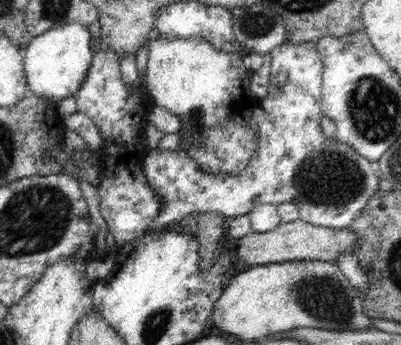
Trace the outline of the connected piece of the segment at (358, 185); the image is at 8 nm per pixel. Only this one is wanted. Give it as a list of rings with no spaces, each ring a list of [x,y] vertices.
[[[285,41],[285,43],[275,47],[270,53],[272,56],[272,64],[270,67],[270,80],[267,95],[264,98],[260,98],[257,105],[254,107],[254,111],[250,112],[250,129],[258,135],[258,148],[244,168],[241,168],[236,174],[225,174],[225,172],[211,174],[211,172],[205,172],[197,168],[197,164],[195,164],[185,152],[179,152],[179,150],[147,150],[145,159],[141,161],[143,162],[143,170],[145,170],[145,183],[149,184],[149,186],[155,190],[157,196],[161,196],[161,213],[159,213],[159,217],[157,217],[155,221],[149,223],[145,233],[169,227],[174,221],[180,221],[183,217],[189,218],[189,215],[197,210],[199,210],[199,212],[217,210],[219,214],[223,214],[223,216],[230,220],[239,215],[249,213],[260,203],[272,203],[277,206],[283,203],[295,204],[300,211],[301,220],[310,223],[311,225],[338,230],[348,228],[353,219],[355,219],[357,213],[367,205],[367,201],[371,199],[371,195],[375,195],[375,193],[380,190],[379,183],[381,183],[383,177],[379,174],[379,171],[377,171],[376,164],[371,163],[371,160],[363,156],[359,156],[359,153],[355,152],[351,146],[341,141],[331,141],[331,139],[327,139],[327,137],[323,135],[323,129],[321,129],[321,125],[319,124],[321,117],[323,117],[321,107],[323,63],[321,55],[316,48],[316,42],[291,43],[290,41]]]

